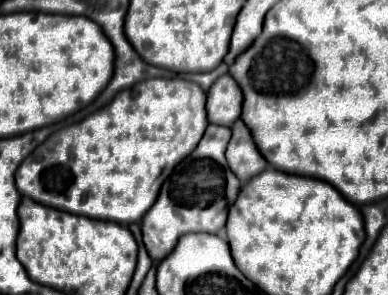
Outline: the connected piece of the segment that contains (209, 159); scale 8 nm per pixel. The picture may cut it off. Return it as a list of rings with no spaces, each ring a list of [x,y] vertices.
[[[208,126],[198,146],[176,166],[172,176],[162,184],[160,196],[154,206],[144,214],[142,240],[154,260],[166,258],[174,250],[178,238],[188,232],[218,234],[226,226],[228,208],[236,202],[240,182],[234,178],[226,162],[226,146],[230,142],[230,128]]]

